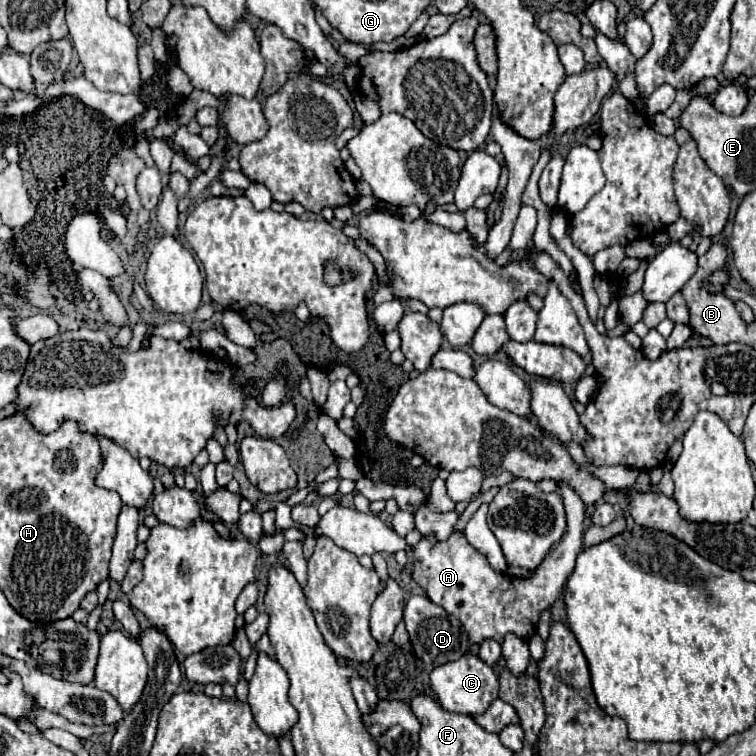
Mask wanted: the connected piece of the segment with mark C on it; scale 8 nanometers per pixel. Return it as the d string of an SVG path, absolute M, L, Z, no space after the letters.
M463 654L455 662L447 662L443 666L433 668L433 672L429 674L429 684L437 696L437 702L447 712L459 712L467 716L485 712L487 706L497 698L497 692L499 692L499 680L493 668L487 666L479 656L473 656L473 654Z

